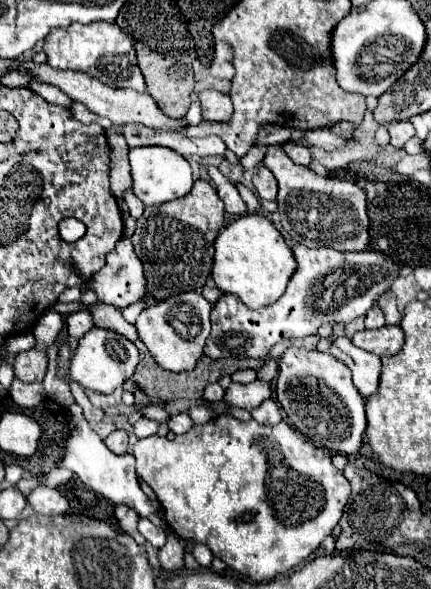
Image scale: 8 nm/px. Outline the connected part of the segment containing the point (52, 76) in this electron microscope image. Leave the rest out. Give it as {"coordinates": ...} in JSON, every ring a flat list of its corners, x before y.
{"coordinates":[[28,62,28,64,24,64,22,68,30,70,36,82,46,82,46,84,58,86,58,88,60,88,62,92,66,92,74,102,86,104,94,114,104,116,104,118,110,118,110,120,116,122,116,124,124,124,124,122,142,122,142,124,146,124,146,126,150,126,150,128,164,128,164,130,176,130,178,124,184,124,184,122,178,122,178,120,174,120,174,118,168,118,164,112,160,112,160,108,156,106,156,102,152,100,152,96,150,96,148,92,142,92,142,94,140,94,140,92,134,92,134,90,130,90,130,88,126,88,126,90,114,90,114,88,110,88,110,86,98,82,96,78,92,78,92,76,88,76,88,74,80,74,80,72,72,72,72,70,54,70,54,68,50,68,48,64]]}

